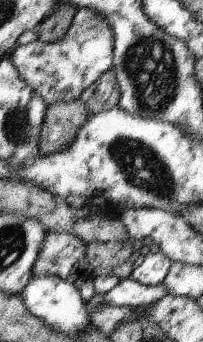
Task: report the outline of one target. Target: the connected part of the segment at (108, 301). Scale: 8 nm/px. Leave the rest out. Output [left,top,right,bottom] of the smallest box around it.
[87,274,167,317]

